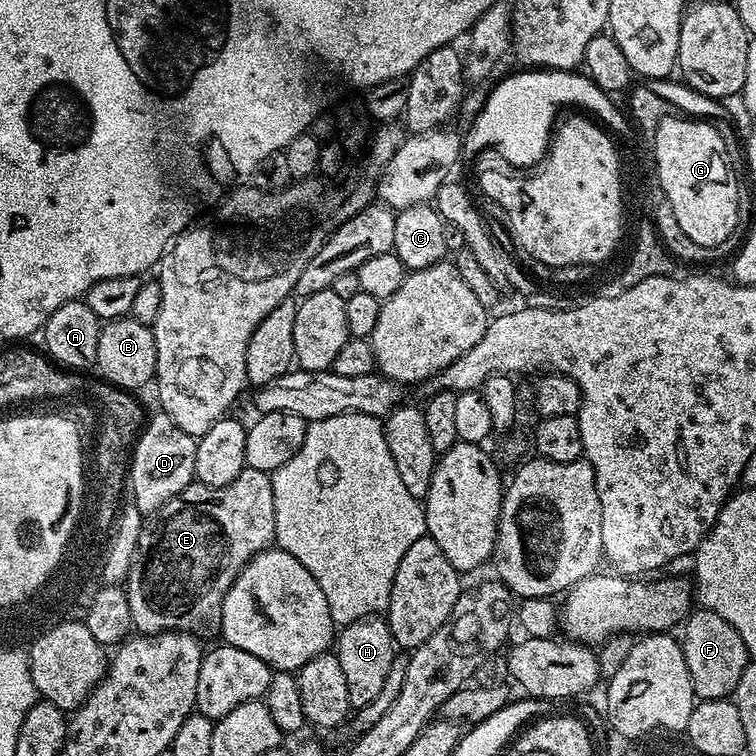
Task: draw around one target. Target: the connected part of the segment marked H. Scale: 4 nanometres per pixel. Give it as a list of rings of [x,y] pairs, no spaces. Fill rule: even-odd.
[[[373,614],[365,619],[355,620],[353,624],[343,625],[335,637],[334,651],[338,662],[342,662],[346,690],[350,690],[350,709],[364,708],[374,702],[386,682],[386,674],[390,674],[390,666],[398,659],[396,641],[392,638],[387,619]]]

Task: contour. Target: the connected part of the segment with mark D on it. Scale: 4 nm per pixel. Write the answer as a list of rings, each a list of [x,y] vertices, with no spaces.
[[[157,414],[145,423],[140,437],[136,439],[136,446],[132,449],[132,463],[130,465],[130,492],[131,503],[138,506],[138,510],[145,514],[157,512],[166,502],[170,502],[186,486],[196,480],[194,470],[194,454],[196,453],[197,437],[186,434],[169,416]]]

